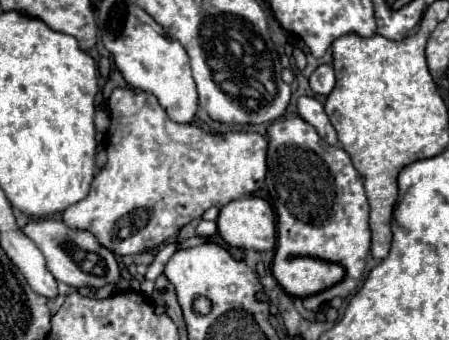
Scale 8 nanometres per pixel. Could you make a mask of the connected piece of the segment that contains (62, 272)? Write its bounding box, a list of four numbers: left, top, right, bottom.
[22,219,138,289]

